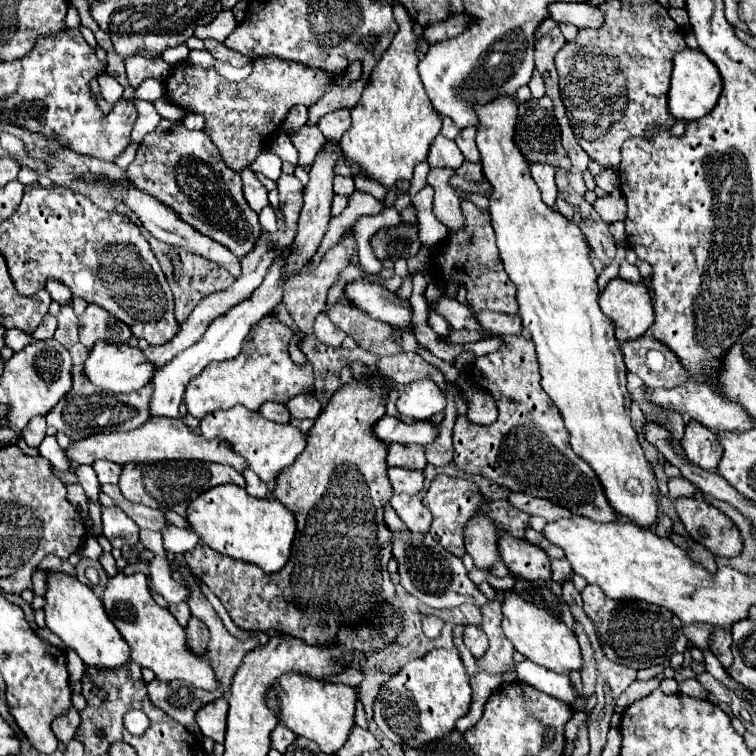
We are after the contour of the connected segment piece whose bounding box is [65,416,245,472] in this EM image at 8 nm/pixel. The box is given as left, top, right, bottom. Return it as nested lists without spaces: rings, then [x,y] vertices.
[[[151,416],[141,428],[131,432],[100,432],[87,436],[85,440],[71,442],[65,448],[65,456],[77,464],[93,464],[103,458],[115,464],[127,462],[157,462],[157,460],[203,460],[203,462],[221,462],[233,466],[237,472],[245,470],[245,460],[241,456],[233,456],[233,450],[223,440],[205,440],[203,436],[195,436],[183,424],[181,418],[165,418]]]

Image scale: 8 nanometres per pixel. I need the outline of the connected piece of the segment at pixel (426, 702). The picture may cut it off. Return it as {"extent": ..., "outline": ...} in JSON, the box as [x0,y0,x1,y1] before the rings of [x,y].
{"extent":[375,648,469,748],"outline":[[[441,648],[425,654],[421,660],[409,662],[381,688],[375,700],[375,722],[391,742],[409,748],[423,748],[455,730],[455,722],[469,712],[469,704],[469,674],[465,672],[459,652],[455,648]]]}

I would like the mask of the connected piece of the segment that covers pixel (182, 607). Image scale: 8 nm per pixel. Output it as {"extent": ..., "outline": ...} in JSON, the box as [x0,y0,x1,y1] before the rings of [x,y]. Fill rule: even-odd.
{"extent":[167,602,191,626],"outline":[[[185,602],[183,604],[169,604],[167,610],[177,618],[177,622],[181,626],[185,626],[189,622],[189,618],[191,618],[191,610],[189,610],[189,606]]]}

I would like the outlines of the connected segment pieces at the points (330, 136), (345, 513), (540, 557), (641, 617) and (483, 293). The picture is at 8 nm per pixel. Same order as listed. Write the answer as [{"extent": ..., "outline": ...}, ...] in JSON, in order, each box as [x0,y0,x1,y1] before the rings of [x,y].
[{"extent":[319,108,351,142],"outline":[[[339,108],[339,110],[333,110],[329,114],[325,114],[321,120],[319,120],[319,130],[323,132],[323,136],[327,140],[333,140],[333,142],[339,142],[343,132],[349,128],[351,124],[351,116],[349,116],[349,110],[347,108]]]},{"extent":[185,382,395,648],"outline":[[[351,382],[341,386],[309,430],[305,450],[289,468],[279,472],[271,496],[277,502],[283,502],[297,520],[293,552],[283,570],[277,574],[265,574],[257,566],[229,560],[205,544],[199,544],[193,552],[185,554],[191,572],[209,586],[209,590],[223,602],[233,622],[243,630],[267,632],[275,628],[301,638],[305,644],[331,648],[337,644],[337,632],[343,626],[361,626],[365,620],[369,622],[371,612],[377,606],[395,600],[395,584],[387,572],[387,562],[393,558],[393,536],[383,522],[385,504],[389,504],[393,496],[393,488],[385,476],[387,446],[371,434],[373,424],[385,414],[381,392],[381,384]]]},{"extent":[499,534,551,580],"outline":[[[499,534],[499,552],[511,574],[525,580],[551,580],[551,558],[527,540]]]},{"extent":[581,584,687,670],"outline":[[[587,584],[585,590],[581,592],[583,598],[583,610],[591,618],[599,644],[605,652],[605,656],[617,664],[625,664],[633,670],[641,668],[651,668],[657,664],[669,664],[669,658],[675,652],[685,652],[687,650],[687,638],[681,632],[683,622],[671,612],[661,606],[653,606],[649,602],[635,602],[635,600],[625,600],[617,602],[607,598],[601,588]]]},{"extent":[431,202,519,314],"outline":[[[461,202],[461,210],[465,218],[463,226],[459,230],[447,232],[447,238],[437,244],[437,250],[431,262],[433,280],[441,282],[443,286],[447,286],[449,282],[455,282],[457,286],[465,286],[467,304],[473,312],[493,310],[501,314],[517,314],[519,312],[517,288],[509,279],[497,254],[489,210],[481,210],[471,202]]]}]

